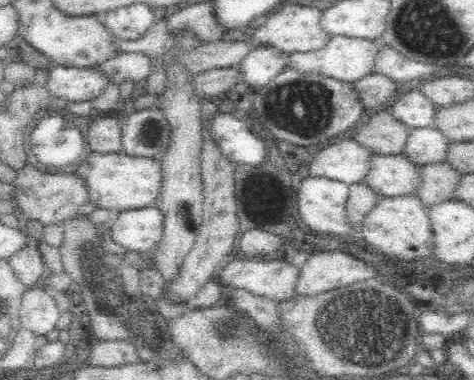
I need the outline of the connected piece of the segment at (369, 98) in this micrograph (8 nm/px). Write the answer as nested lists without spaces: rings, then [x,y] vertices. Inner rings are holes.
[[[370,74],[351,83],[358,101],[365,110],[383,108],[397,95],[398,85],[389,77]]]

